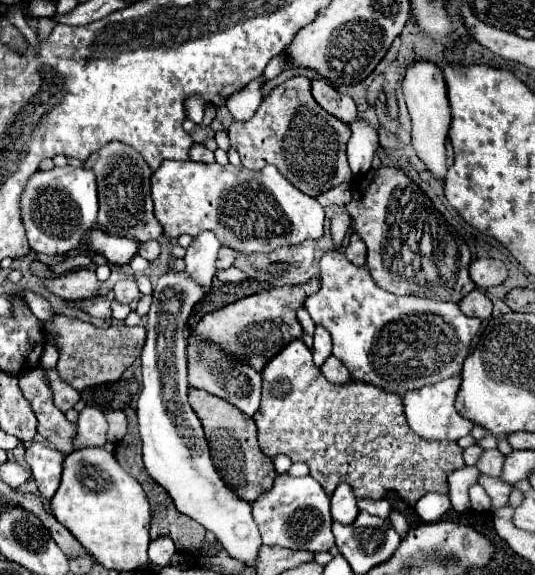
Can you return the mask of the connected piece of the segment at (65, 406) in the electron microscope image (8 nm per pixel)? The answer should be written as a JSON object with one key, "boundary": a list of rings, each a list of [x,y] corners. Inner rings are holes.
{"boundary":[[[54,377],[50,379],[50,389],[52,389],[52,397],[54,397],[54,405],[60,409],[60,411],[68,411],[74,407],[74,403],[80,399],[80,393],[70,387],[66,381],[62,381],[60,377]]]}

